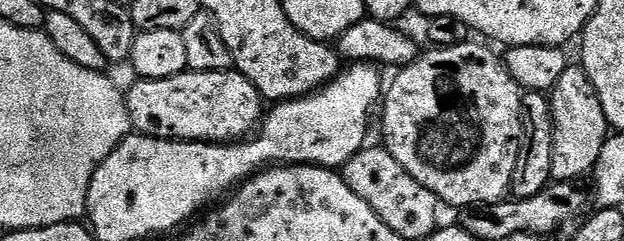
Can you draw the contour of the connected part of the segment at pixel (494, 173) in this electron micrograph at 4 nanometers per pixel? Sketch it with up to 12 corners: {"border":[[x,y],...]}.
{"border":[[480,44],[387,85],[383,147],[445,205],[509,195],[522,89]]}

